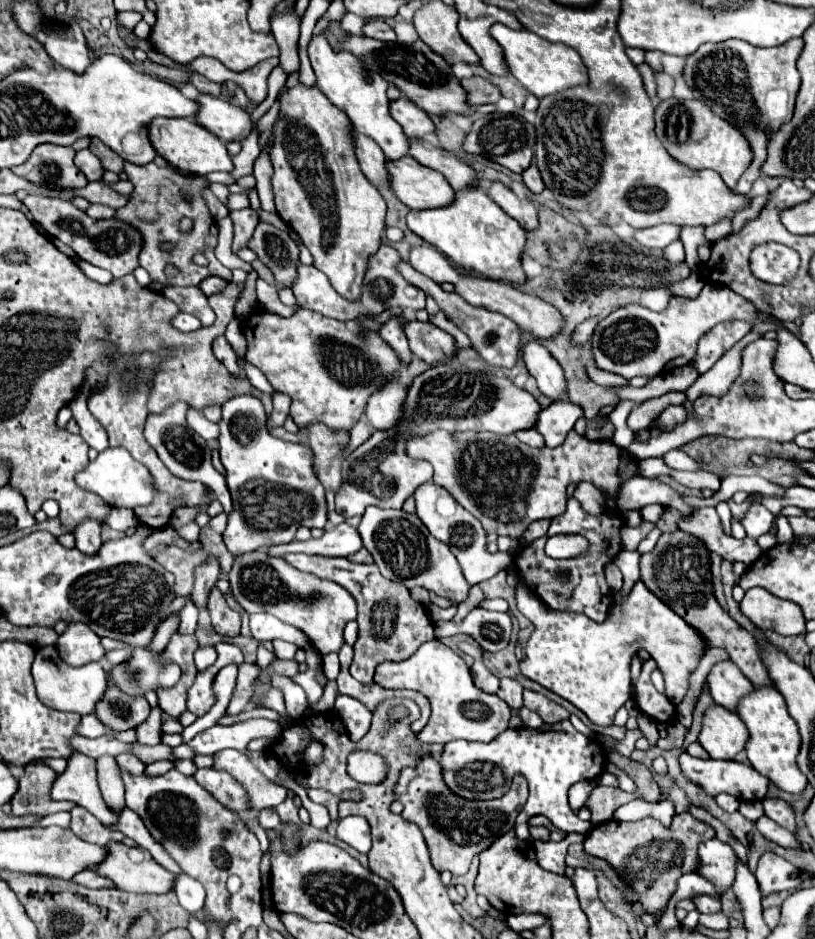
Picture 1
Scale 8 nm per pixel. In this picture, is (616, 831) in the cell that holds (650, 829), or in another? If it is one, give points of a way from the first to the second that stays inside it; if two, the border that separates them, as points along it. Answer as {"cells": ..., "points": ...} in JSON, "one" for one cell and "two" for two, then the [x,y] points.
{"cells":"one","points":[[633,829]]}

